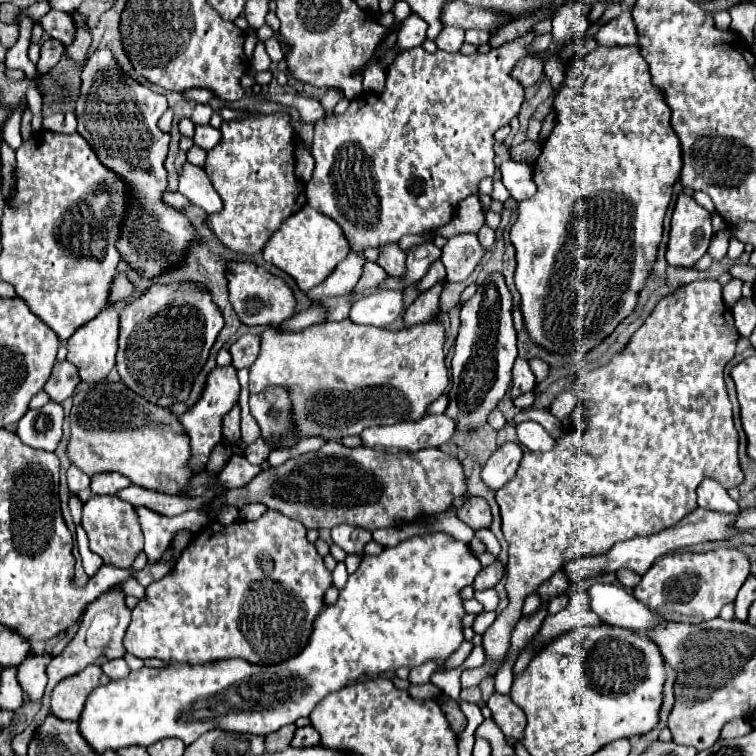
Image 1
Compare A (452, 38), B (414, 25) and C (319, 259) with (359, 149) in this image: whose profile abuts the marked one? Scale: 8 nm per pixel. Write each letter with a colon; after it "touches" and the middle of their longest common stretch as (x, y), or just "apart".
A: touches (447, 52)
B: touches (410, 48)
C: touches (334, 222)

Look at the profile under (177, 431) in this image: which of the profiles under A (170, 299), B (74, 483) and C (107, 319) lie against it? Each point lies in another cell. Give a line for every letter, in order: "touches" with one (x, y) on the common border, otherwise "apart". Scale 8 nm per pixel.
A: touches (142, 396)
B: touches (80, 469)
C: touches (97, 382)

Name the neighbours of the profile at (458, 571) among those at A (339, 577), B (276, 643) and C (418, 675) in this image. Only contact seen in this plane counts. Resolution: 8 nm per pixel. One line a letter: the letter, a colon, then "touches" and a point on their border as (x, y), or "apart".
A: touches (345, 582)
B: touches (251, 662)
C: touches (426, 661)

